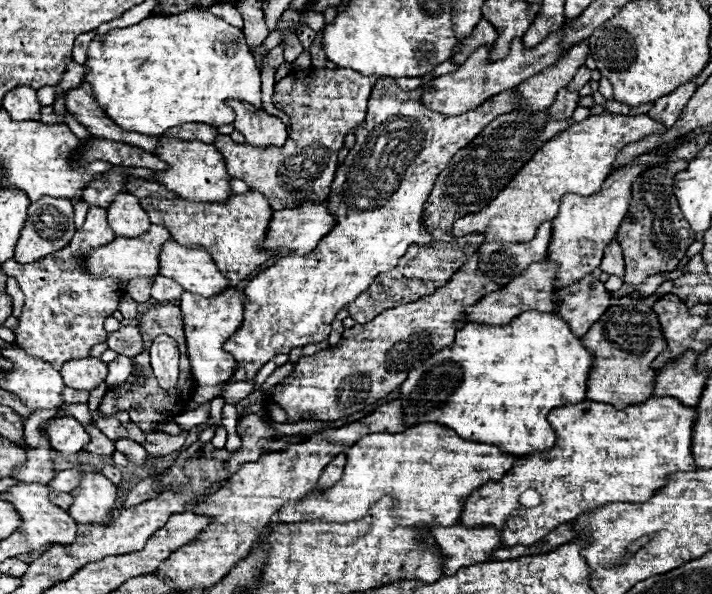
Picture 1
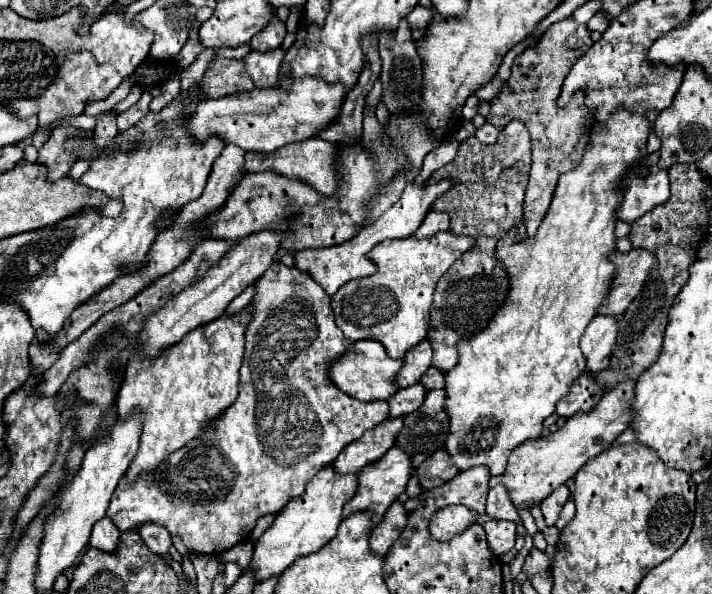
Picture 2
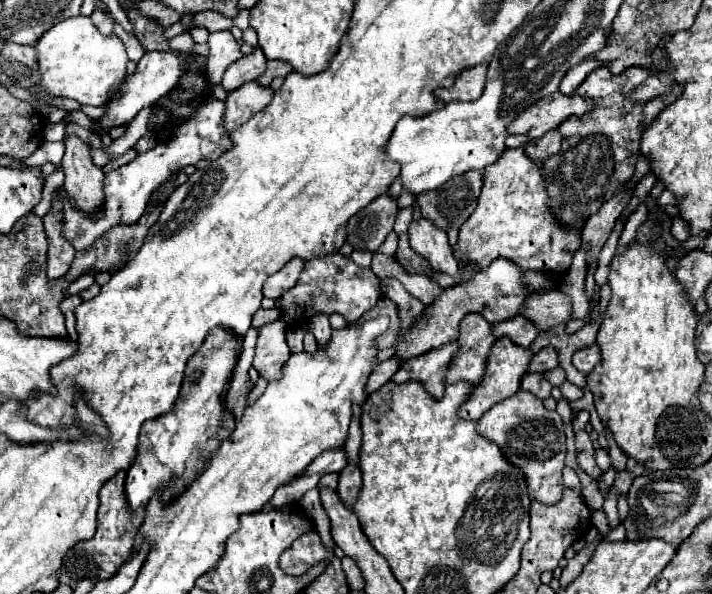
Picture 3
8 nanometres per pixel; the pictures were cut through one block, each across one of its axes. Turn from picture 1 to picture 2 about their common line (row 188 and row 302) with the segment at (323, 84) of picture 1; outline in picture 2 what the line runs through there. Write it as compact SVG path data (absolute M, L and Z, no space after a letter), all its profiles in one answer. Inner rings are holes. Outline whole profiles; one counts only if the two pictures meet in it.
M276 262L272 264L258 280L256 284L256 296L252 298L252 304L250 304L252 312L254 312L254 320L250 322L248 330L246 330L246 352L244 352L244 362L242 362L242 368L240 368L240 394L236 398L236 402L232 406L228 406L218 418L210 420L202 434L196 436L194 440L190 440L184 448L176 450L170 454L170 460L166 458L158 468L156 472L146 472L142 476L138 476L136 480L128 480L128 478L122 478L114 496L112 496L112 502L110 502L110 508L106 512L106 516L114 522L114 526L120 530L120 532L126 532L126 530L132 530L136 528L138 524L144 524L144 522L158 522L162 526L168 526L168 532L172 536L180 536L184 546L188 550L194 550L194 552L200 552L200 554L222 554L226 550L230 550L232 546L238 544L238 540L244 540L244 534L252 532L256 520L260 516L266 516L266 514L280 514L284 510L284 506L300 496L306 488L306 484L312 480L312 476L320 470L320 468L326 468L326 466L332 466L332 462L336 460L336 456L340 454L340 450L358 440L358 436L362 436L366 430L374 428L376 424L380 424L384 418L388 418L388 404L384 400L374 400L374 402L358 402L354 398L350 398L348 394L344 394L342 390L338 390L332 380L328 378L328 368L332 364L332 360L336 360L338 356L342 356L348 348L350 348L350 340L346 340L342 336L342 330L336 326L334 322L334 314L332 314L332 308L330 308L330 296L326 296L326 292L322 290L322 286L318 286L310 276L306 276L306 272L298 272L294 268L288 268L284 266L282 262ZM294 280L300 280L300 282L294 282ZM338 402L350 402L348 408L342 408L342 404ZM214 450L218 454L214 454Z

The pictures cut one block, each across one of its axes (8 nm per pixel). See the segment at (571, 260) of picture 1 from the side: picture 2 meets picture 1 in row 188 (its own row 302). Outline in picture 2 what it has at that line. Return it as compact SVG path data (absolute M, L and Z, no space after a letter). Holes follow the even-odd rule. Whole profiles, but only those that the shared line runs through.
M630 250L628 254L612 252L608 260L614 262L616 274L608 296L598 308L598 314L620 316L622 312L626 312L628 304L636 298L636 294L642 290L648 270L654 262L654 254L646 250Z

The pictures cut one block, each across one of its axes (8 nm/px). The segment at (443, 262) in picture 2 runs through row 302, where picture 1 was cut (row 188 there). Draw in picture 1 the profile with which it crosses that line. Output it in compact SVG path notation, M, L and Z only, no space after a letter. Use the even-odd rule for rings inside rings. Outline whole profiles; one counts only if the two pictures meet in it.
M378 78L370 92L368 112L364 122L356 128L356 144L346 156L346 160L338 166L336 178L332 182L332 192L328 198L328 208L332 212L334 198L334 216L336 226L330 234L326 234L320 244L306 255L291 253L286 258L280 258L274 266L262 270L254 280L246 286L246 296L250 298L250 306L244 308L244 322L230 340L222 348L238 360L238 368L246 370L246 380L252 380L256 372L274 356L290 354L292 348L302 348L308 344L318 344L328 338L330 324L336 314L354 298L358 298L366 288L370 288L372 280L388 270L394 270L400 256L406 252L410 244L428 244L432 236L420 224L422 204L428 200L428 194L434 186L436 176L446 168L450 158L470 144L490 120L512 112L516 108L516 92L500 92L492 96L476 110L470 110L460 116L444 116L420 104L422 88L404 92L392 78Z

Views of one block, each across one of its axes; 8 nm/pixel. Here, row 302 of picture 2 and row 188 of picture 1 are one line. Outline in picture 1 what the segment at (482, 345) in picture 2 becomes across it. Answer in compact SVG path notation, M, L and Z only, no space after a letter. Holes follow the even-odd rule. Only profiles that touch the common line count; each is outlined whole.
M604 112L600 116L588 116L586 120L572 124L566 128L566 132L560 132L554 136L554 140L548 140L542 148L538 148L538 152L530 158L530 164L526 164L526 168L522 168L522 172L518 172L518 176L514 176L514 180L510 180L510 184L506 184L506 188L502 188L502 192L498 192L498 196L486 208L454 220L452 236L478 232L484 234L486 240L494 242L516 244L532 240L542 222L554 220L564 194L590 196L602 190L606 176L612 172L616 154L626 144L658 132L666 132L666 128L646 114L620 116Z

